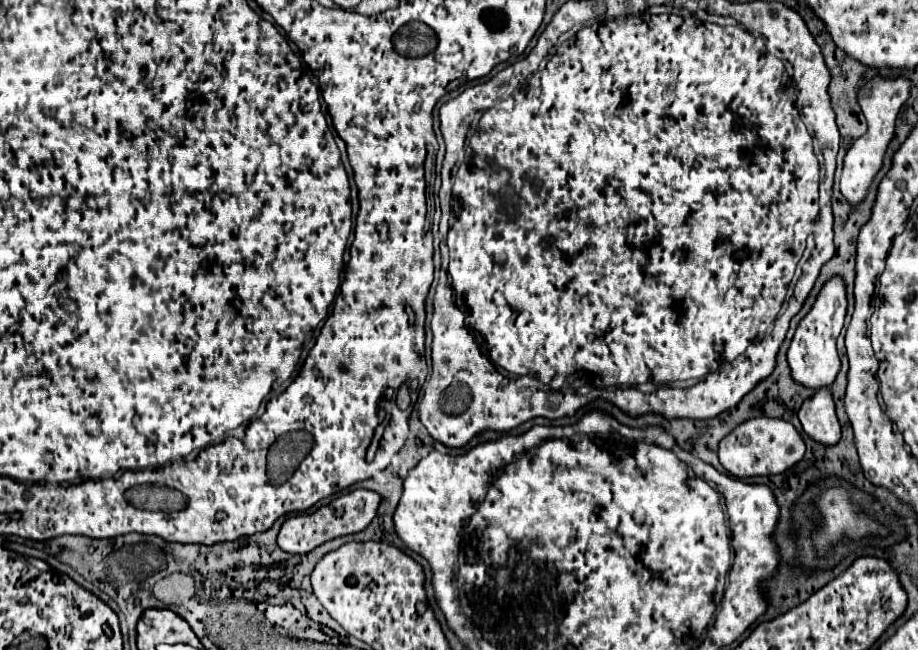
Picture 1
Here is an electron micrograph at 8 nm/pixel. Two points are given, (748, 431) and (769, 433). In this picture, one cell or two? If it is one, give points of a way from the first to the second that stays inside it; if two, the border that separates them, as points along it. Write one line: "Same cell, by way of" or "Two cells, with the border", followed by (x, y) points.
Same cell, by way of (758, 437)

